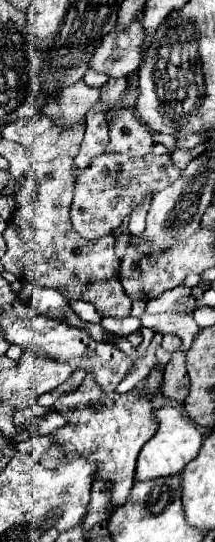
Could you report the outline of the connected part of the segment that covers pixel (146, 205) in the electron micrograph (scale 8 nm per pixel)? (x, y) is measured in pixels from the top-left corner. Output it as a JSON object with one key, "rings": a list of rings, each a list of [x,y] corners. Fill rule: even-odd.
{"rings":[[[154,194],[147,196],[141,203],[142,205],[138,209],[135,209],[130,215],[128,230],[131,235],[140,236],[144,232],[146,228],[147,213],[150,209],[153,197]]]}

